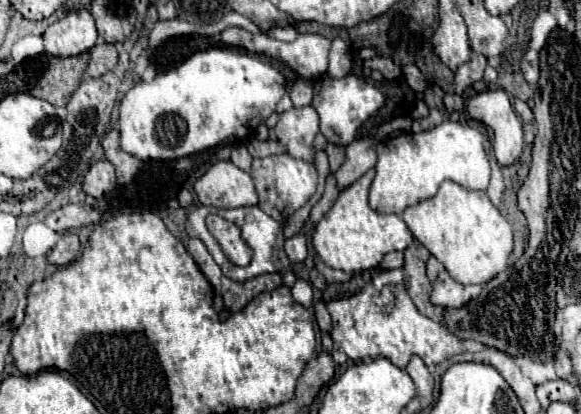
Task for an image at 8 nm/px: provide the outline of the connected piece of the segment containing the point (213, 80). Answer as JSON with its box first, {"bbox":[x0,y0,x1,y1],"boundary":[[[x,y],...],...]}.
{"bbox":[119,47,287,159],"boundary":[[[233,47],[197,51],[185,63],[157,75],[151,83],[133,85],[119,105],[121,149],[139,159],[179,159],[209,149],[227,137],[245,139],[275,111],[275,105],[287,91],[285,77],[269,63],[245,55]]]}

